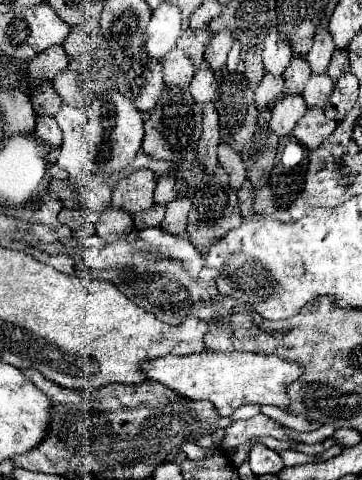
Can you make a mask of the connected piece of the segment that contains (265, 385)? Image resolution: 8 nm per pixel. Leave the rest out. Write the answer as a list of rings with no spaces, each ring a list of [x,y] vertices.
[[[203,351],[191,355],[165,355],[141,365],[141,371],[147,379],[153,379],[177,395],[193,401],[211,401],[217,407],[221,417],[229,417],[233,409],[241,405],[277,405],[285,409],[289,397],[285,387],[293,383],[301,373],[301,363],[289,363],[275,355],[257,355],[257,353],[221,353],[221,351]]]

